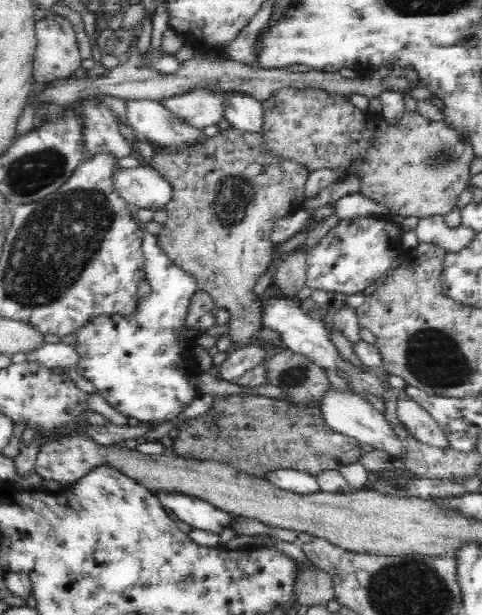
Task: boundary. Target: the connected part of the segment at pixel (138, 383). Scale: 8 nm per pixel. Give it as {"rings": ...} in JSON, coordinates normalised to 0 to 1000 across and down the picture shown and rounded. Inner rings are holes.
{"rings":[[[299,377],[295,408],[299,416],[297,437],[301,452],[313,470],[301,483],[284,488],[276,509],[255,514],[251,511],[201,511],[185,517],[160,538],[139,551],[160,576],[158,603],[164,610],[189,620],[201,639],[222,649],[222,655],[251,672],[255,678],[274,678],[293,689],[338,691],[355,688],[371,672],[380,672],[405,647],[417,644],[413,634],[396,616],[423,607],[409,593],[405,584],[405,554],[411,548],[388,543],[388,515],[400,480],[409,476],[409,459],[384,439],[363,431],[326,398],[324,385]]]}

